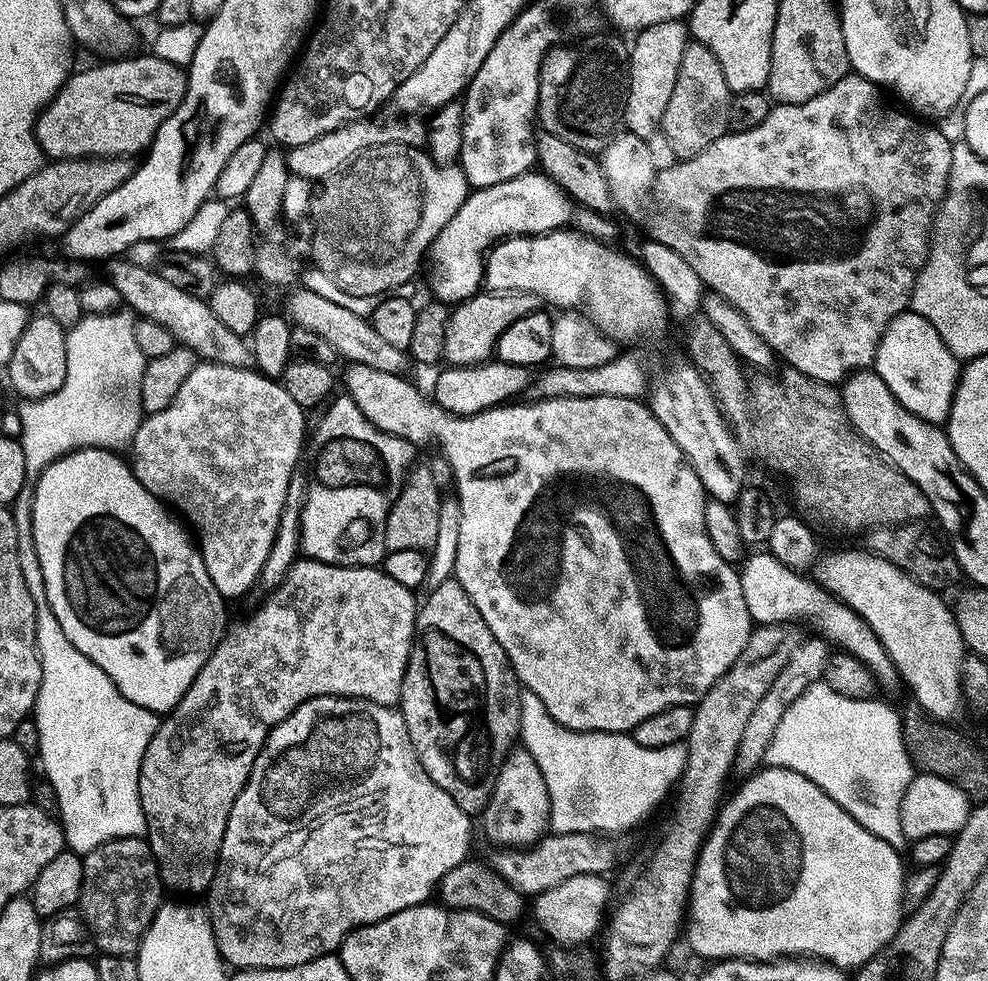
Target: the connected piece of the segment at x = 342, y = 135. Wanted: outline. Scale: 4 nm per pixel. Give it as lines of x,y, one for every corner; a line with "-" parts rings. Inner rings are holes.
361,118
354,123
345,124
330,134
316,138
314,142
291,148
286,154
286,163
289,171
297,177
308,180
322,182
341,172
356,158
361,152
374,145
382,144
409,144
412,147
421,147
427,141
427,125
421,123
418,118
406,118
402,122
376,122
374,118

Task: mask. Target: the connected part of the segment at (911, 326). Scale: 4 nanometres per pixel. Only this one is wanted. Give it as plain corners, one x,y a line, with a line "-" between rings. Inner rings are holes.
911,310
893,318
886,334
882,334
882,342
876,351
874,371
916,417
939,424
947,421
959,380
960,362
942,342
938,330
934,330
929,320

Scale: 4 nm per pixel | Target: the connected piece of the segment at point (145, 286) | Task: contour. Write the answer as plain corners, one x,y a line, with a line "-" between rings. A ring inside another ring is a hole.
122,262
117,266
116,273
111,273
110,279
114,286
118,286
118,292
122,294
124,304
137,317
167,324
177,341
183,347
195,352
201,361
209,364
225,364
235,368
253,367
251,343
234,330
230,330
230,326
226,326
214,314
214,310
210,310
207,299
174,286
174,282
165,278
163,271
155,267
143,268
129,262

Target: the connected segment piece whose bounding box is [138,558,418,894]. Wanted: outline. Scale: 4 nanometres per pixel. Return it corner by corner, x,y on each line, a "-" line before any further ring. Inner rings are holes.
300,558
292,565
288,575
269,592
272,593
265,598
264,605
245,624
238,625
229,636
227,633
217,643
216,649
212,651
202,670
198,670
198,678
194,678
190,690
186,690
186,694
178,701
175,708
161,719
160,726
156,729
154,738
150,738
150,746
146,746
146,754
140,763
138,794
144,811
146,839
150,850
156,856
160,882
165,889
173,888
176,892
201,892
201,894
211,889
212,880
216,877
216,862
220,854
222,838
226,834
226,822
230,818
232,804
246,786
252,763
258,758
272,728
278,726
278,722
285,720
299,704
319,696
353,696
359,700
369,700
378,706
391,708
399,705
400,695
404,693
404,671
416,635
418,600
412,597
415,596
413,589
394,582
394,578
390,578
376,566
343,568
340,564
323,564
317,560

